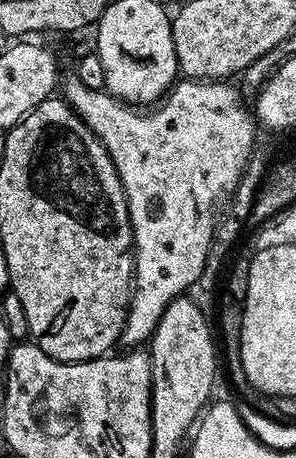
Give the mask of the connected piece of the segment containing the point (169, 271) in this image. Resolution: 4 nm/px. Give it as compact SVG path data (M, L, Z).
M76 75L65 76L62 81L62 97L67 101L68 106L86 123L86 127L90 127L90 131L95 137L101 141L106 147L106 151L110 155L110 159L114 163L114 167L118 171L118 175L122 179L122 187L126 195L126 203L130 211L130 223L132 224L132 248L136 255L136 271L134 274L134 284L132 287L132 302L128 305L128 314L126 315L126 323L124 330L120 332L120 341L128 344L128 347L140 347L145 343L151 342L154 331L158 327L158 323L162 319L162 315L166 311L166 307L177 297L187 294L189 290L195 286L196 281L202 275L202 271L206 267L206 259L208 258L208 249L212 246L212 234L214 232L214 222L216 217L216 204L236 191L236 186L243 176L244 170L248 165L249 157L252 154L254 146L257 144L256 129L257 122L254 120L253 114L244 106L244 101L240 98L238 90L232 86L227 80L223 81L193 81L191 79L180 79L173 84L168 90L166 96L155 107L140 108L135 105L126 105L116 100L111 93L100 90L91 90L82 83L81 79Z

